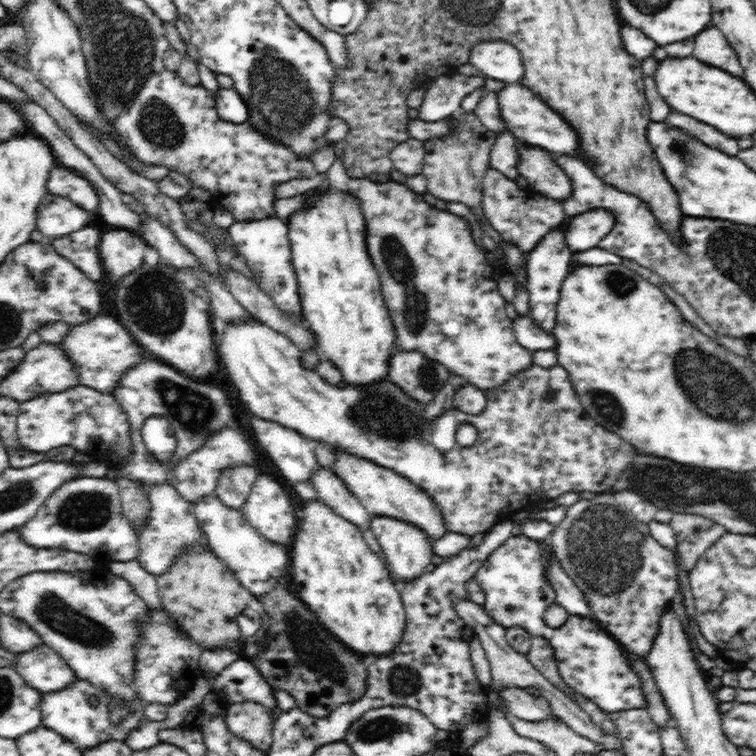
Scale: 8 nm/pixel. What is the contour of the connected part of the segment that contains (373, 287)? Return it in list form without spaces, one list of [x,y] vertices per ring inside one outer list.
[[[322,192],[312,198],[308,210],[290,218],[292,266],[296,273],[298,294],[304,320],[313,330],[317,350],[341,372],[346,384],[372,384],[388,378],[388,360],[392,356],[395,328],[381,293],[379,272],[368,254],[364,212],[354,193]]]

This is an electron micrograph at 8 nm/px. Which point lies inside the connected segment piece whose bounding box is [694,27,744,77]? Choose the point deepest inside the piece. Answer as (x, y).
(711, 46)

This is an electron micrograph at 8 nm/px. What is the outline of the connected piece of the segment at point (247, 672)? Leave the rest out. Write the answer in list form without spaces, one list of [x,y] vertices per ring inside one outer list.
[[[241,658],[230,664],[228,668],[224,668],[222,673],[215,678],[212,693],[216,694],[225,706],[240,704],[242,701],[258,701],[271,711],[277,706],[273,689],[258,671],[256,664],[249,658]]]

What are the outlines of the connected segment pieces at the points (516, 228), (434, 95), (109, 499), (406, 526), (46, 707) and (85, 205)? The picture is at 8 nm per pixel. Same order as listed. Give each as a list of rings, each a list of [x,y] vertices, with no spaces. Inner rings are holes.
[[[491,166],[484,177],[482,209],[487,221],[500,233],[502,241],[518,247],[526,256],[536,249],[552,228],[567,220],[562,201],[544,197],[530,188],[520,190],[516,181]]]
[[[456,69],[452,73],[436,76],[427,88],[422,104],[414,116],[426,122],[453,118],[461,111],[462,99],[474,90],[482,88],[484,77],[461,75]]]
[[[80,476],[64,483],[20,529],[23,540],[34,548],[62,548],[97,560],[110,555],[114,562],[126,562],[139,551],[137,532],[122,512],[120,485],[107,477]]]
[[[383,513],[380,516],[372,516],[370,524],[373,535],[378,539],[382,549],[381,558],[400,589],[403,585],[421,577],[425,569],[431,568],[433,541],[423,528],[419,528],[419,525],[412,524],[408,520],[400,520],[399,517],[384,516]]]
[[[78,679],[68,688],[44,694],[42,704],[43,727],[58,732],[72,744],[75,744],[82,751],[87,748],[99,746],[109,740],[124,741],[132,730],[140,726],[144,720],[144,705],[139,705],[130,712],[120,724],[114,724],[109,719],[108,704],[109,696],[100,688],[90,685],[86,680]]]
[[[61,164],[52,168],[47,188],[49,194],[66,196],[72,203],[86,211],[96,213],[100,206],[100,198],[96,195],[95,186],[92,186],[86,177],[76,174]]]

